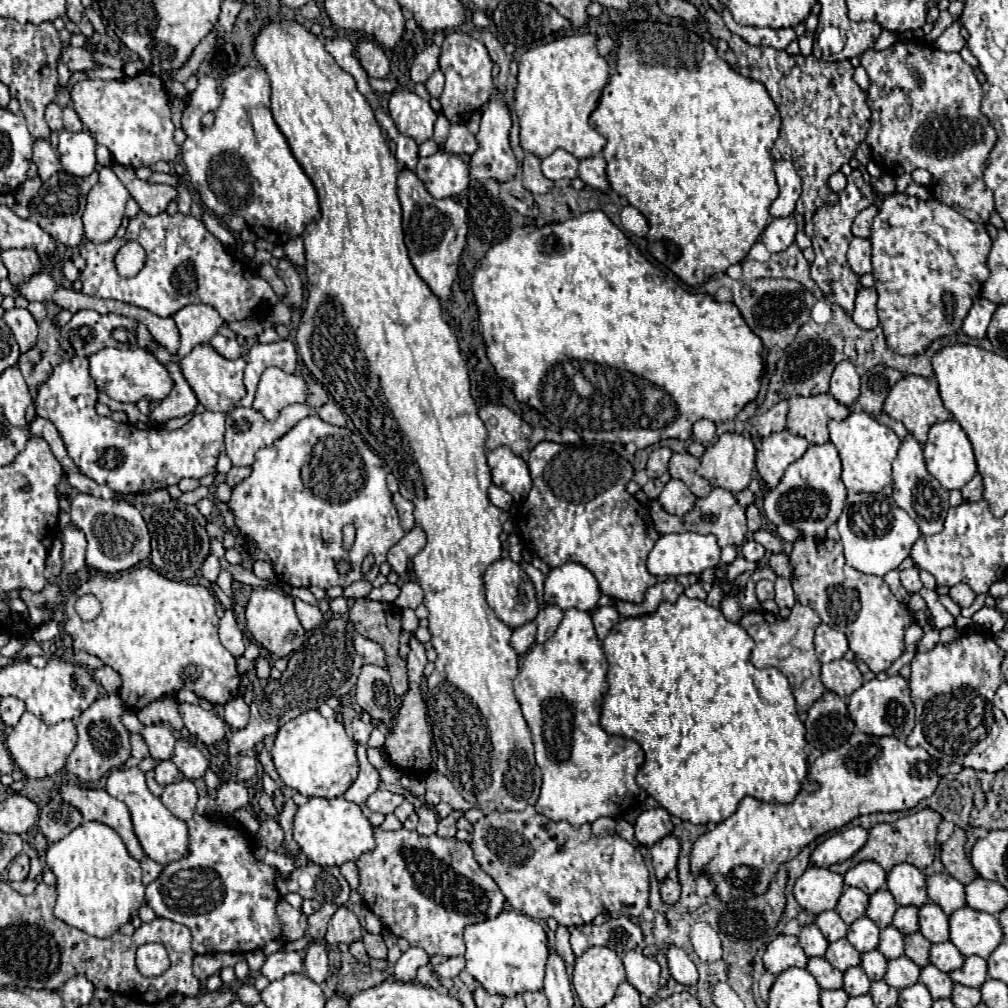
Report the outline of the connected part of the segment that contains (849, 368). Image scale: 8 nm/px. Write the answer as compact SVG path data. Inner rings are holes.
M843 360L835 366L829 392L837 402L845 406L851 406L859 398L859 374L849 360Z

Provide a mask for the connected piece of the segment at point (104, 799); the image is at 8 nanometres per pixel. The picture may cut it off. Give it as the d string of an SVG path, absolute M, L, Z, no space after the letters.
M61 782L59 794L63 796L65 802L77 808L87 822L95 820L113 828L125 842L131 856L135 856L137 860L143 858L143 848L133 832L131 814L127 806L115 800L113 796L109 796L105 788L81 788L79 784L73 784L73 782Z

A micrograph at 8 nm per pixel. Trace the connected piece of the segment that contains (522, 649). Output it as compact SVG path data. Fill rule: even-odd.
M529 622L529 624L513 630L511 646L513 646L513 650L517 654L525 654L533 644L535 644L535 624L533 622Z

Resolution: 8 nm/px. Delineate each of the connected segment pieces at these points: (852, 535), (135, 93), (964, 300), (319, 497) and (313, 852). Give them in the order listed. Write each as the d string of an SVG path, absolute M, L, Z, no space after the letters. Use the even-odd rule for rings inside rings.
M881 492L879 494L849 494L843 514L837 520L837 528L841 534L841 544L843 544L847 564L859 572L875 574L875 576L885 576L889 570L899 568L899 564L909 556L909 550L915 544L915 540L921 536L917 522L905 510L897 508L895 502L889 496L883 496Z
M151 72L119 80L81 80L71 88L71 104L93 140L107 146L121 166L137 170L159 160L171 162L179 154L179 146L173 140L175 126L171 122L169 96L163 80Z
M891 194L883 200L881 210L873 220L869 240L873 246L875 288L879 292L877 314L887 346L895 354L913 356L925 352L933 340L957 334L973 302L981 296L981 286L989 278L987 256L991 252L991 238L985 224L967 220L939 200L925 202L909 194Z
M309 414L295 428L291 428L291 432L283 436L283 440L277 440L271 448L261 448L255 454L251 476L243 480L239 488L233 488L229 504L235 512L235 522L241 528L241 532L251 536L259 544L259 548L269 556L275 574L281 582L305 588L319 586L323 590L331 586L347 588L355 580L373 582L379 574L379 566L385 562L389 548L395 542L399 542L405 534L391 492L387 488L385 476L387 466L361 436L353 434L347 428L327 424L317 414ZM365 498L375 498L377 502L383 504L367 508L365 504L361 504ZM345 524L353 524L357 530L357 538L351 550L345 550L341 546L341 530ZM367 554L375 556L375 566L369 574L363 574L361 562ZM339 560L347 560L351 564L351 570L347 574L337 572L335 564Z
M343 796L311 798L305 806L299 806L293 822L293 838L303 854L319 866L341 866L349 860L355 862L361 854L375 848L373 824L355 802L347 802Z

